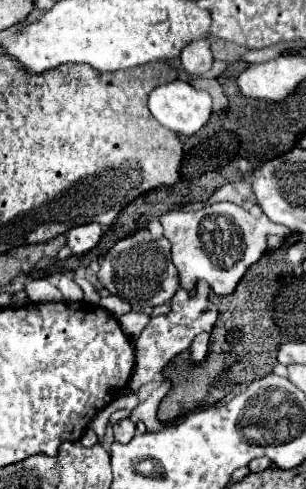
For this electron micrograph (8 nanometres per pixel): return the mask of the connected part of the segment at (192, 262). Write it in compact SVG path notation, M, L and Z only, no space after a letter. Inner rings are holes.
M214 203L200 211L168 211L160 217L164 237L172 243L172 261L180 273L180 287L192 291L200 279L208 281L216 295L230 295L242 275L266 251L266 235L288 235L290 231L268 217L252 217L236 203Z

